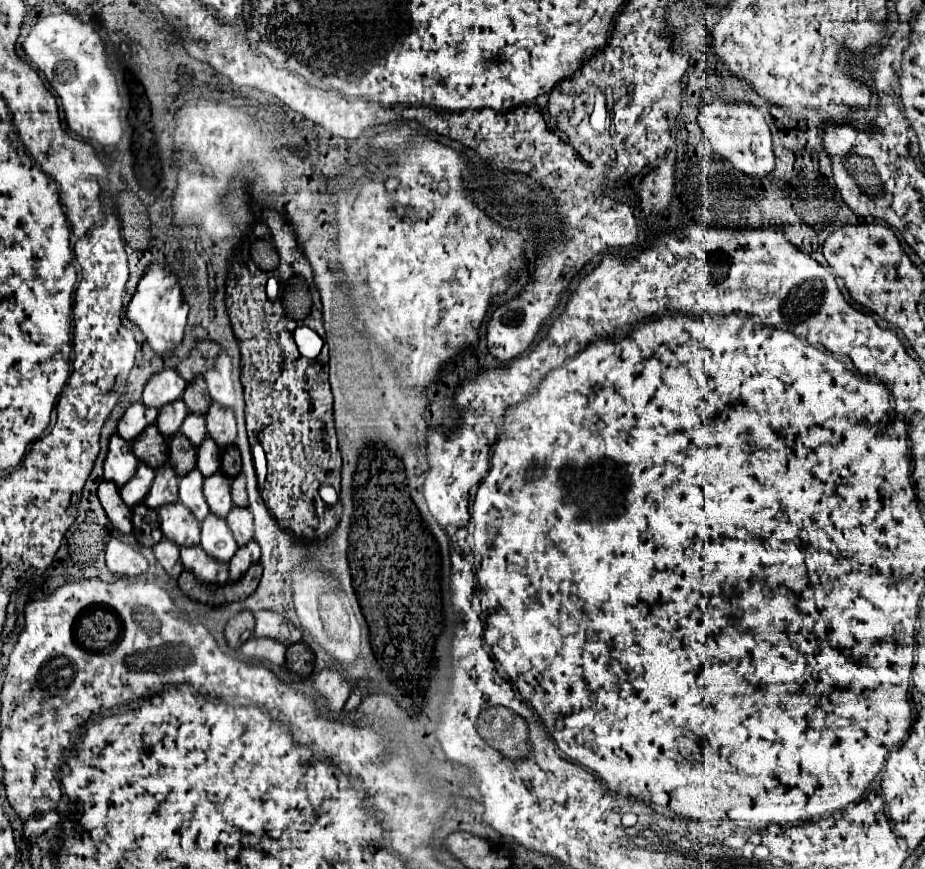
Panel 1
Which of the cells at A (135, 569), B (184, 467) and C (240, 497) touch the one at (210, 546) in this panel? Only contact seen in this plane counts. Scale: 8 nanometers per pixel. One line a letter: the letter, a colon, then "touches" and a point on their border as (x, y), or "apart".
A: apart
B: apart
C: apart

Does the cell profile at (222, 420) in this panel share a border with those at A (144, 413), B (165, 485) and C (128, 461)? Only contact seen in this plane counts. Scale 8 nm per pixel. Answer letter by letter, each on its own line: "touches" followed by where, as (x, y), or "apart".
A: apart
B: apart
C: apart

